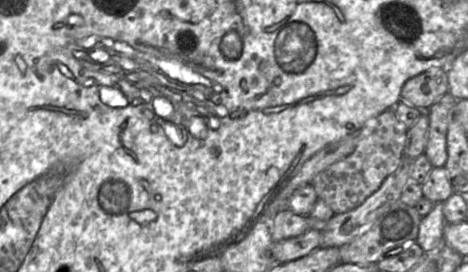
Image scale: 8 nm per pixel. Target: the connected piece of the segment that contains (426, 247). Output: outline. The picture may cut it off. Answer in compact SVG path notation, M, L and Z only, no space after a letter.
M443 202L436 203L430 213L421 219L416 243L425 253L434 253L443 244L446 226L443 209Z

